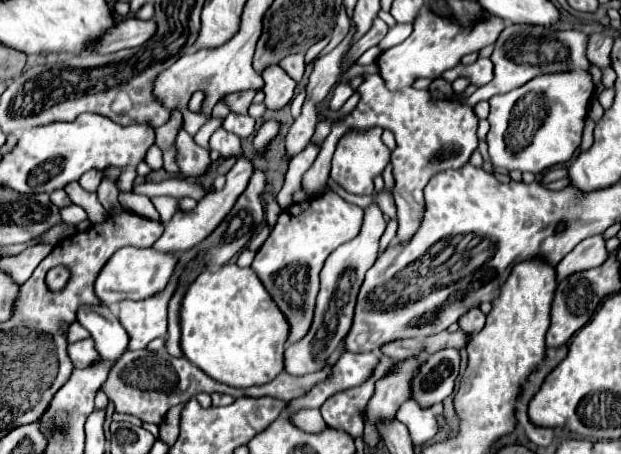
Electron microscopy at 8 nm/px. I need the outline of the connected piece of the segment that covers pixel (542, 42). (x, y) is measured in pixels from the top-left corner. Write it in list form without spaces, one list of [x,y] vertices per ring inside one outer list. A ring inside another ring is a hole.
[[[512,24],[504,28],[494,44],[491,60],[494,64],[494,78],[492,82],[478,88],[468,98],[459,98],[454,94],[453,99],[460,103],[474,107],[479,101],[488,101],[494,94],[506,94],[514,88],[520,88],[522,84],[530,82],[534,76],[542,74],[558,74],[558,72],[572,72],[572,70],[584,70],[590,72],[590,60],[586,58],[586,46],[588,36],[578,30],[566,30],[566,32],[552,32],[544,26],[526,26],[526,24]]]

